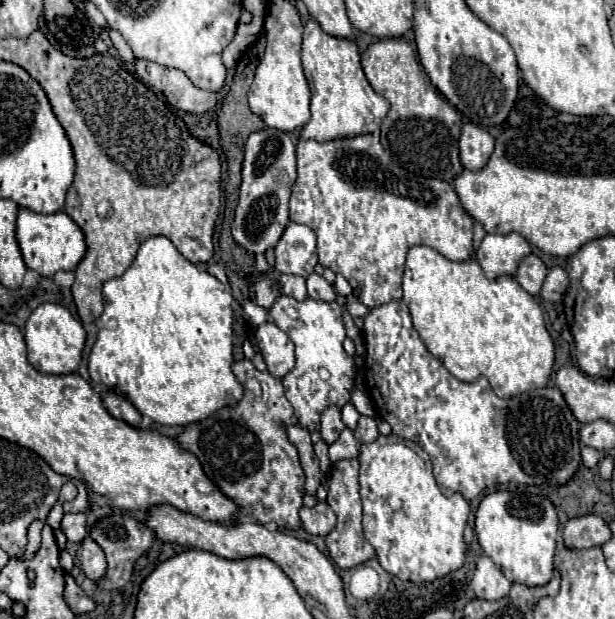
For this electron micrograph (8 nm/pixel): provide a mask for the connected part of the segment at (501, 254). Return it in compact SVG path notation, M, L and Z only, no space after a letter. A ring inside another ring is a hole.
M487 234L475 252L477 262L489 280L515 276L519 262L529 254L531 246L521 234Z

